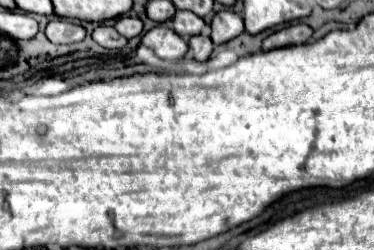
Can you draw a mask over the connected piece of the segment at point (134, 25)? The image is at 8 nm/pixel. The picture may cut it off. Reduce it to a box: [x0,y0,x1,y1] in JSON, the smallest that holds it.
[114,18,142,38]

